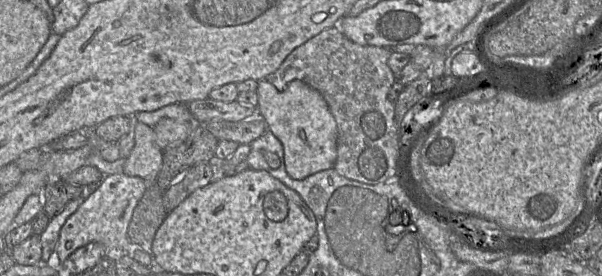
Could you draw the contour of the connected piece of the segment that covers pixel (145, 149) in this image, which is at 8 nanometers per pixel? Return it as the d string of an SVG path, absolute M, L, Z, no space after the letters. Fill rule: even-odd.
M132 116L129 117L132 122L134 147L124 159L122 173L154 182L161 169L163 150L155 142L153 127L134 121Z

